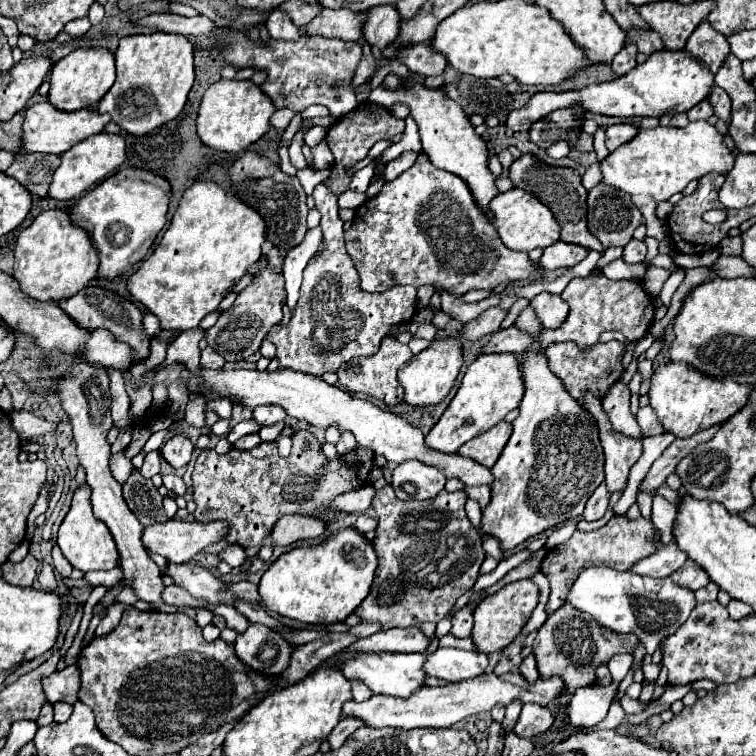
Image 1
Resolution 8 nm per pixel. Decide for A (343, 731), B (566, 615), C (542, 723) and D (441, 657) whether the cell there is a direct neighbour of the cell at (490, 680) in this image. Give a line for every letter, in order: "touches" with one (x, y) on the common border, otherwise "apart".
A: touches (356, 717)
B: touches (563, 682)
C: touches (537, 704)
D: touches (467, 679)

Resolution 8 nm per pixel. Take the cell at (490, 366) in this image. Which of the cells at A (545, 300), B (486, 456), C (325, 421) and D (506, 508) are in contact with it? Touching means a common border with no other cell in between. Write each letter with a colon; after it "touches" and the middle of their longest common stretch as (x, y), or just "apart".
A: apart
B: touches (478, 436)
C: touches (436, 449)
D: touches (522, 379)

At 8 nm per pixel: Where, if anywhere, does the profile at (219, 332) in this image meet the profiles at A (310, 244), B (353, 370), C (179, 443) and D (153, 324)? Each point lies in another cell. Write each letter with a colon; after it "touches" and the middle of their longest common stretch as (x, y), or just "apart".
A: touches (283, 285)
B: apart
C: apart
D: apart

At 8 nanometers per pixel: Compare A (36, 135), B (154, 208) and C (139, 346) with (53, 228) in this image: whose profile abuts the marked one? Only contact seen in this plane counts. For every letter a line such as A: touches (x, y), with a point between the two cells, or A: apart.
A: apart
B: touches (88, 237)
C: touches (74, 295)

